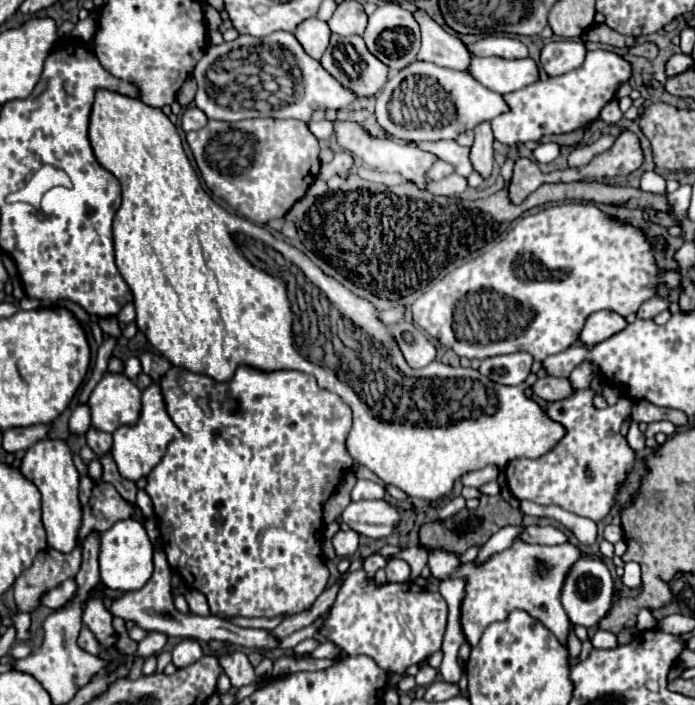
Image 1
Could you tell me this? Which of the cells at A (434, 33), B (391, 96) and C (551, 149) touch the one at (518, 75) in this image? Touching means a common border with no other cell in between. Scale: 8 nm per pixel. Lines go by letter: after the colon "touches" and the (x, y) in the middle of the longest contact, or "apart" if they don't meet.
A: touches (469, 63)
B: touches (484, 85)
C: apart

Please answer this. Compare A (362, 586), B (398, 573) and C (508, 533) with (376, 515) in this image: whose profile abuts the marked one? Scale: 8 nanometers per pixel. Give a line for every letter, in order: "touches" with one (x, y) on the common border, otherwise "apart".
A: apart
B: apart
C: apart

